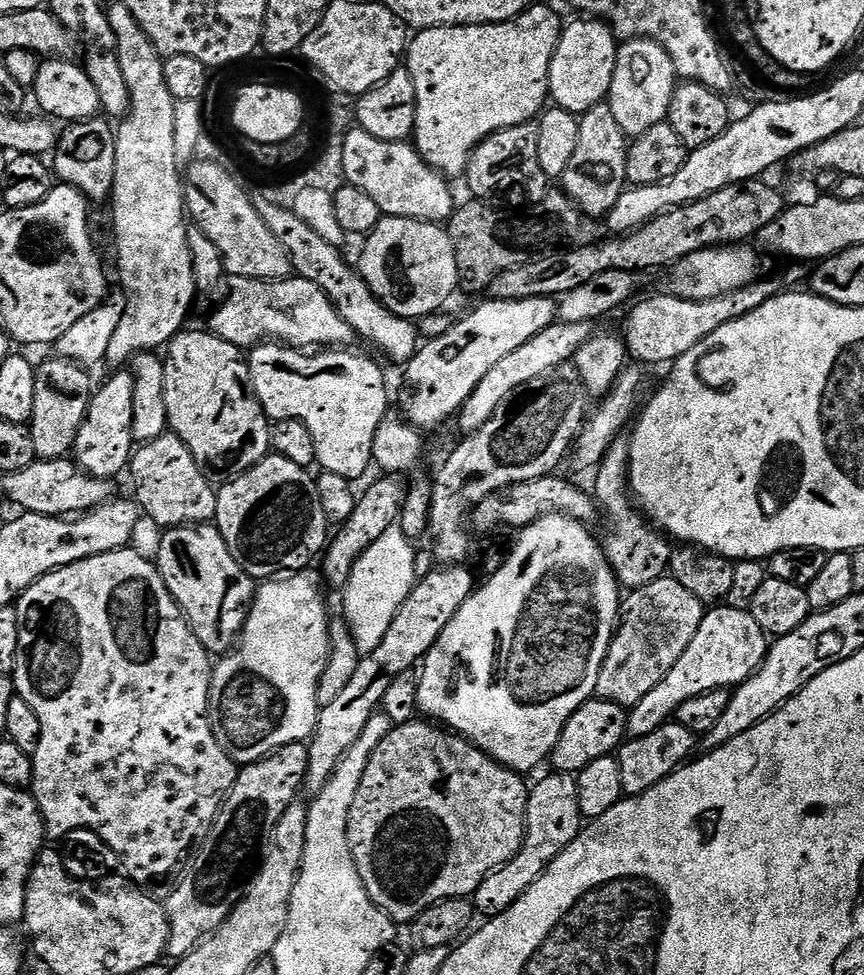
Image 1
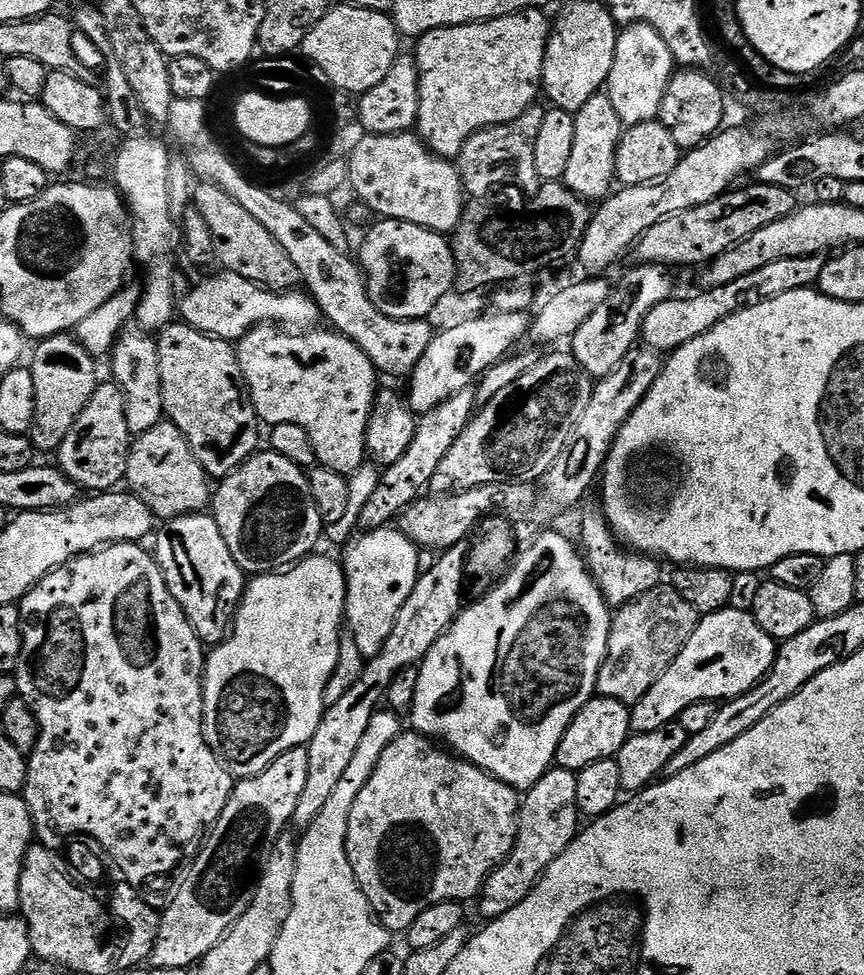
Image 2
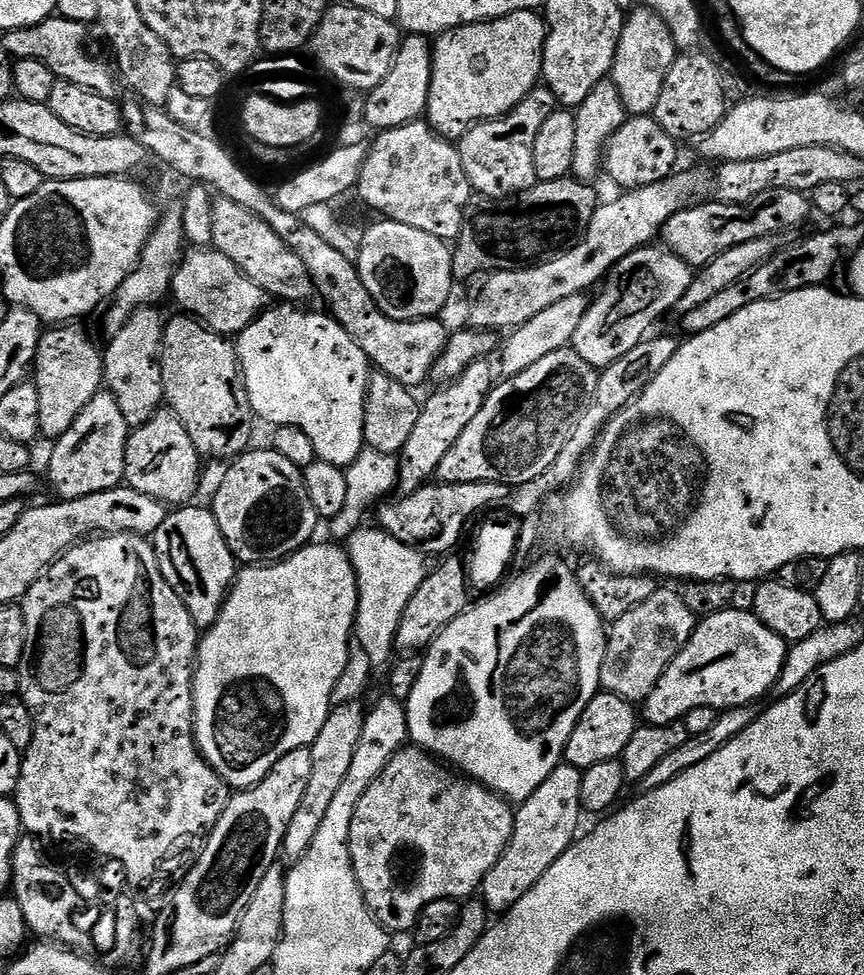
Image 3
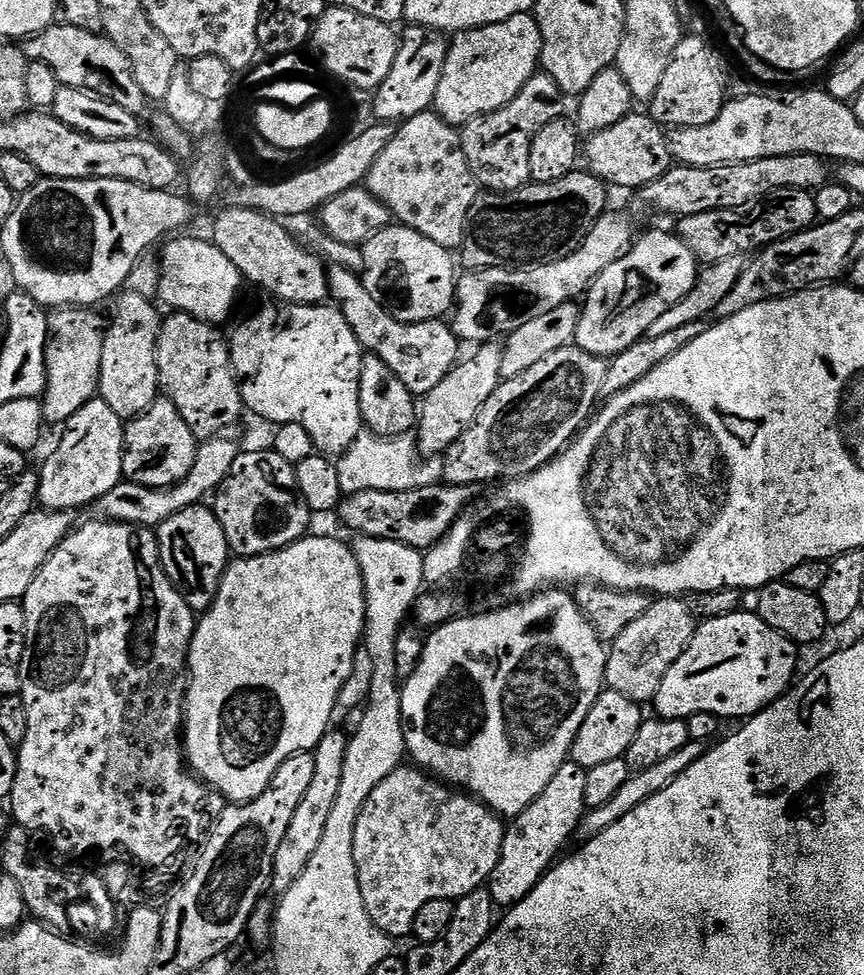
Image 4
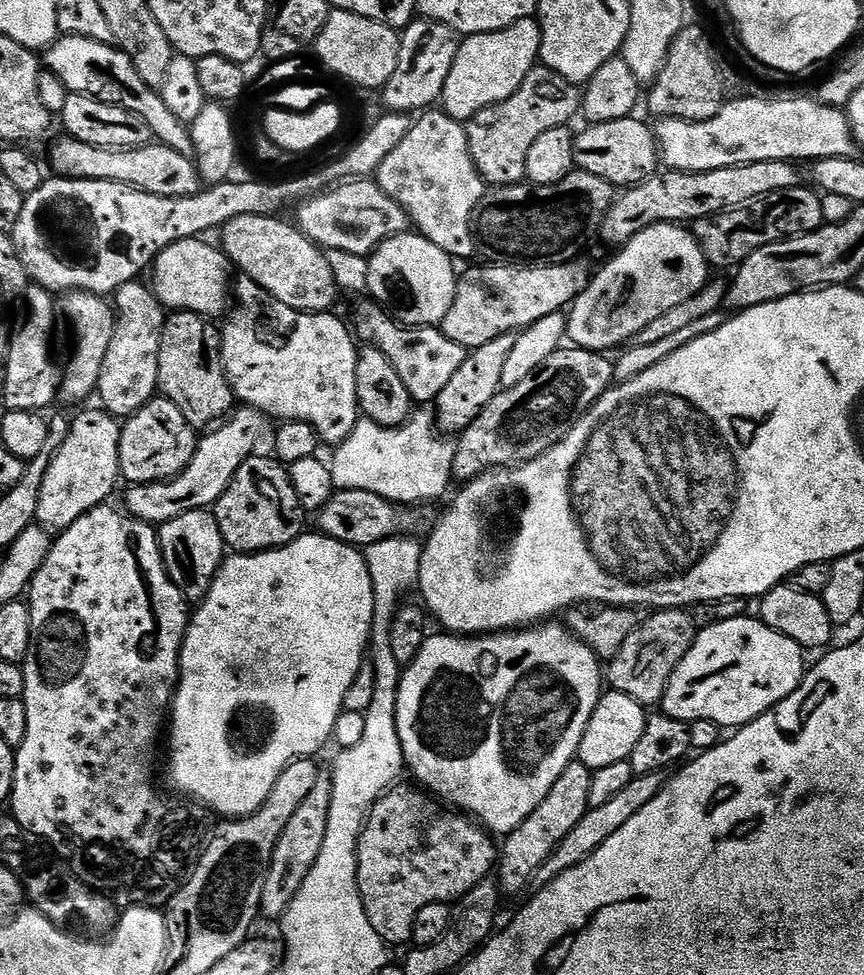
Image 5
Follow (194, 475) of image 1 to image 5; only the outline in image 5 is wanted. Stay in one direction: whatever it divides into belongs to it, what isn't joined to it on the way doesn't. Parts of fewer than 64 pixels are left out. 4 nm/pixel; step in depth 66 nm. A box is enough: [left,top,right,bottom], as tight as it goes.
[120,394,198,484]

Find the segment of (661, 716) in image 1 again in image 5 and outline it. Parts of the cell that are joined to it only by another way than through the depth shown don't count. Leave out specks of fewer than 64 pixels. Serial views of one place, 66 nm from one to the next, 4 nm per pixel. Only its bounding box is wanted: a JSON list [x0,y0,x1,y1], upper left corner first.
[662,615,806,730]

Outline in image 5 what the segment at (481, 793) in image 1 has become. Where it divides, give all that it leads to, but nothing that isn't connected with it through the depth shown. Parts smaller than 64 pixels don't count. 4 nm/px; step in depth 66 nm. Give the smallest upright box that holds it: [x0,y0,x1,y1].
[356,787,498,946]

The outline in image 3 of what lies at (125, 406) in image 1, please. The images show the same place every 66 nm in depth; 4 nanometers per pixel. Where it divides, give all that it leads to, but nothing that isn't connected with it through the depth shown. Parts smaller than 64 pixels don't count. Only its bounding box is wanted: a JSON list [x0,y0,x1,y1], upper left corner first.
[48,390,129,500]

